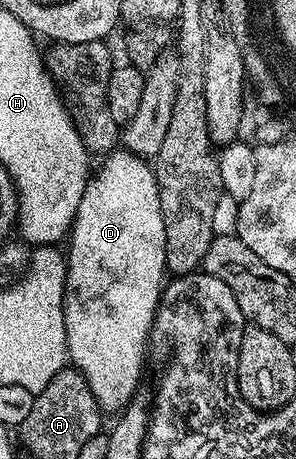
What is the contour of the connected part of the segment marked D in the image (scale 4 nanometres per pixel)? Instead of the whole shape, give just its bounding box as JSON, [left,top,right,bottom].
[65,149,167,412]

